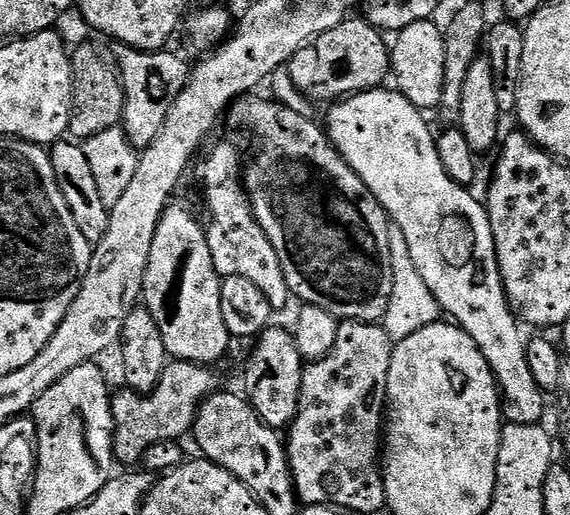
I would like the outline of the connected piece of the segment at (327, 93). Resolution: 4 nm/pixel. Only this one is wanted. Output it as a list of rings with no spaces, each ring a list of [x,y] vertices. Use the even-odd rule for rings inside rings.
[[[350,17],[344,19],[335,29],[327,29],[319,38],[313,40],[306,47],[300,47],[287,64],[289,78],[292,79],[294,88],[302,91],[309,99],[329,99],[340,101],[348,96],[357,95],[361,91],[376,91],[381,83],[391,75],[391,47],[386,36],[377,28],[372,27],[364,17]]]

